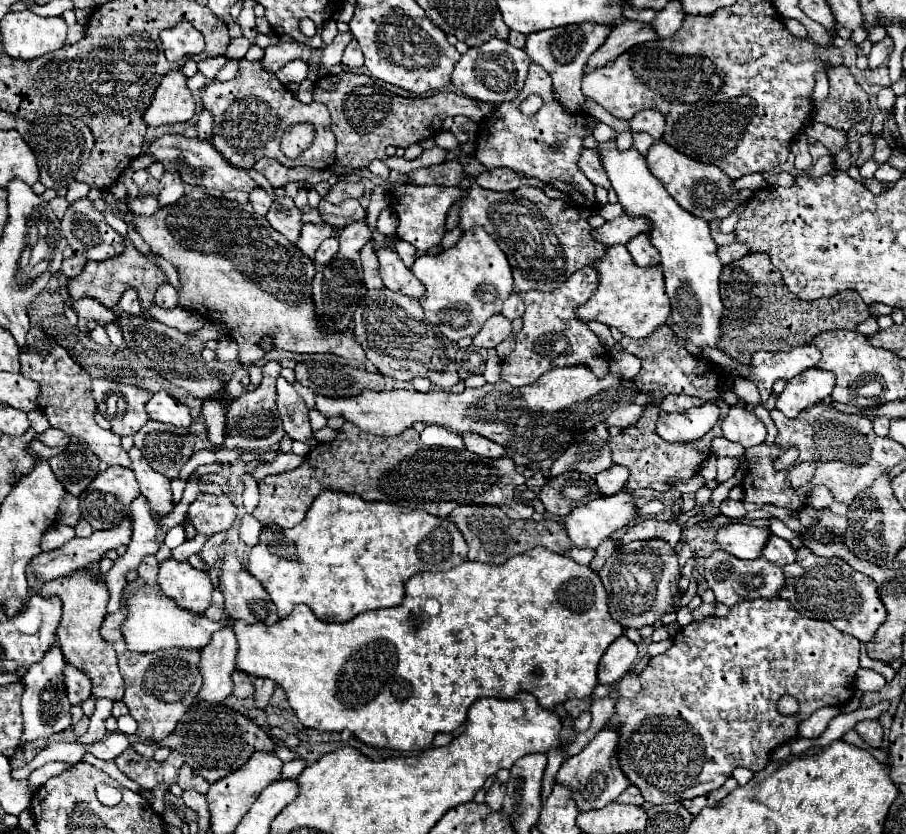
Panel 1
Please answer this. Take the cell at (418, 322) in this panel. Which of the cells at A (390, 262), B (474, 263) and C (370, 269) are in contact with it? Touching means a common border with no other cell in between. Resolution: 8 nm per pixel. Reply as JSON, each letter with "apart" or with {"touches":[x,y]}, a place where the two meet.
{"A":{"touches":[400,293]},"B":{"touches":[433,324]},"C":{"touches":[376,288]}}

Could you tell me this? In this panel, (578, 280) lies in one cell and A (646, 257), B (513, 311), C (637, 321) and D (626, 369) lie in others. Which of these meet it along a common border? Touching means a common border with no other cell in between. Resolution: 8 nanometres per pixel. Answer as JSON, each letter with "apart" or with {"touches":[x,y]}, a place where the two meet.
{"A":"apart","B":{"touches":[522,302]},"C":{"touches":[590,296]},"D":{"touches":[609,364]}}

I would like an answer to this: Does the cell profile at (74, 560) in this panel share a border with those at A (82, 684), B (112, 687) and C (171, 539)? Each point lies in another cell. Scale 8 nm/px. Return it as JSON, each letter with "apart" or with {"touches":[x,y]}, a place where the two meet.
{"A":"apart","B":{"touches":[65,576]},"C":"apart"}

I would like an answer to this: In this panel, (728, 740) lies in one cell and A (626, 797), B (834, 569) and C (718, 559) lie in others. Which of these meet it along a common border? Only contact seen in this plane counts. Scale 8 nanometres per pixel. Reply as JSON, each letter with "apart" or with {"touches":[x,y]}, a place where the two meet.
{"A":{"touches":[639,790]},"B":{"touches":[819,620]},"C":{"touches":[754,598]}}

